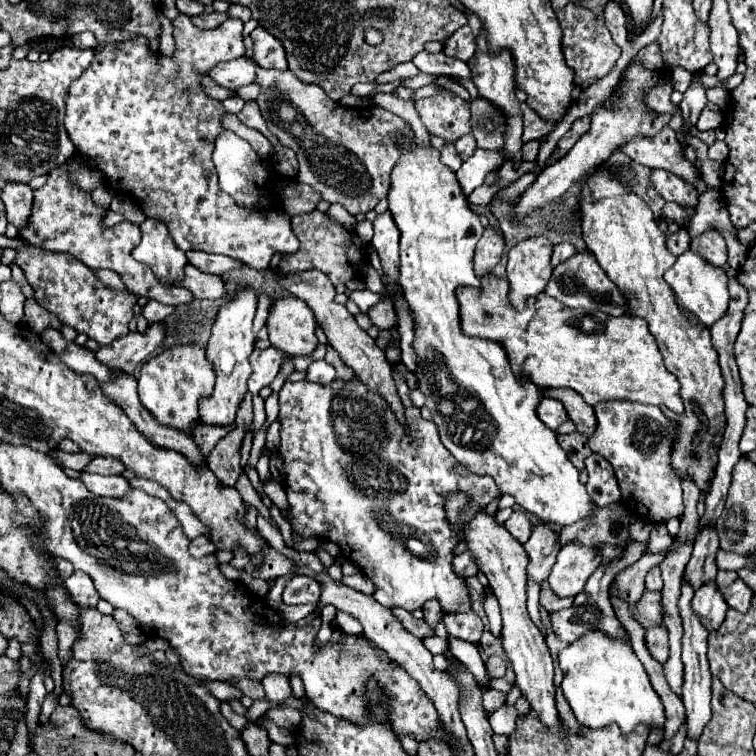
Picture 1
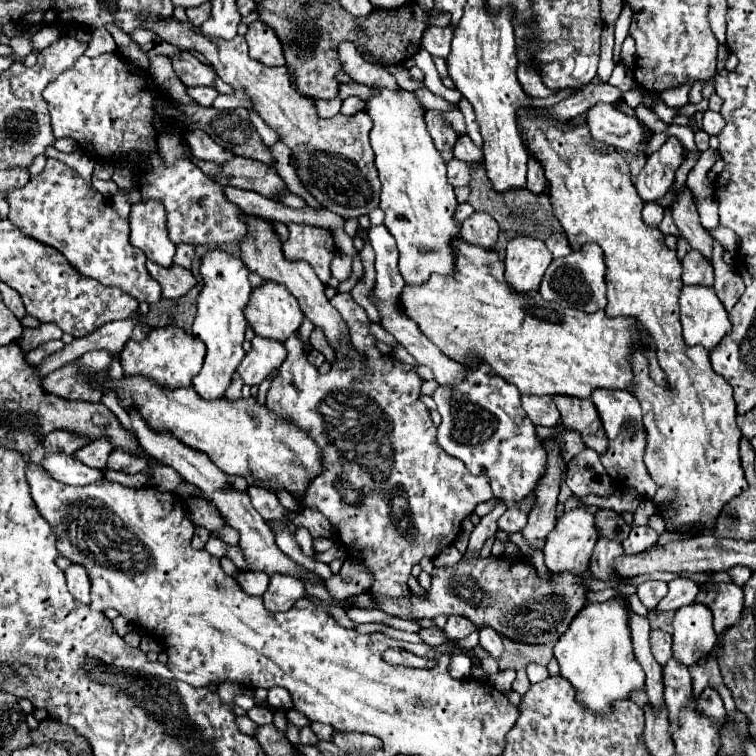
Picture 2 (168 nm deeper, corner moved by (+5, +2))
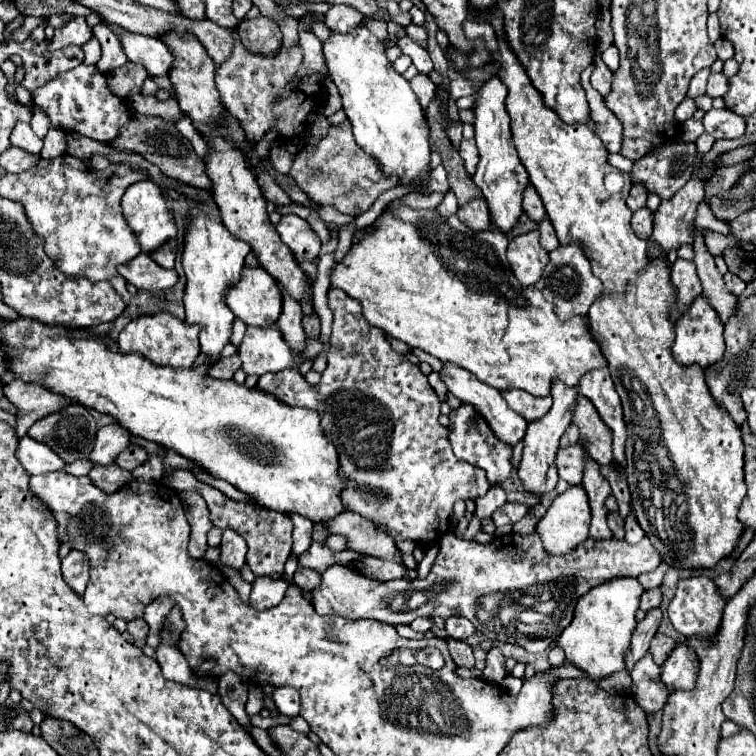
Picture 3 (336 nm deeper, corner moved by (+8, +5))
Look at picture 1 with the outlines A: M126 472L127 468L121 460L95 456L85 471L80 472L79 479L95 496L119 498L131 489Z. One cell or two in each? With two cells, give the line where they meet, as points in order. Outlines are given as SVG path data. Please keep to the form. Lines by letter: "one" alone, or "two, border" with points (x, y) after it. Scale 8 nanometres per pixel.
A: two, border (85, 471), (101, 474), (125, 474)

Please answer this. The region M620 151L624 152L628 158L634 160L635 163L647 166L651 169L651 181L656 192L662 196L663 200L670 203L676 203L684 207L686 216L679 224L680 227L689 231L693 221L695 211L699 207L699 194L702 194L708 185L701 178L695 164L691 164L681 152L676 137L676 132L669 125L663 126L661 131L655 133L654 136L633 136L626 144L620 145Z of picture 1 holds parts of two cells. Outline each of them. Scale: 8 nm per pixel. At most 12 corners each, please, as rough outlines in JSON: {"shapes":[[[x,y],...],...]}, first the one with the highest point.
{"shapes":[[[676,132],[633,136],[620,151],[648,169],[708,185],[681,152]],[[651,169],[663,200],[684,207],[679,225],[689,231],[699,207],[696,186],[676,174]]]}

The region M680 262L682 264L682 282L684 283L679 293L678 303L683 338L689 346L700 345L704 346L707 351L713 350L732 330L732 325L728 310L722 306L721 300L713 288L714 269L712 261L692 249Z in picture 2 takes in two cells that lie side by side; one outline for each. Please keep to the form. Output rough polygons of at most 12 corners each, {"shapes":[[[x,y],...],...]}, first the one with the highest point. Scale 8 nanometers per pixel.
{"shapes":[[[692,249],[680,262],[686,285],[713,286],[712,261]],[[713,286],[679,293],[683,338],[713,350],[732,330]]]}

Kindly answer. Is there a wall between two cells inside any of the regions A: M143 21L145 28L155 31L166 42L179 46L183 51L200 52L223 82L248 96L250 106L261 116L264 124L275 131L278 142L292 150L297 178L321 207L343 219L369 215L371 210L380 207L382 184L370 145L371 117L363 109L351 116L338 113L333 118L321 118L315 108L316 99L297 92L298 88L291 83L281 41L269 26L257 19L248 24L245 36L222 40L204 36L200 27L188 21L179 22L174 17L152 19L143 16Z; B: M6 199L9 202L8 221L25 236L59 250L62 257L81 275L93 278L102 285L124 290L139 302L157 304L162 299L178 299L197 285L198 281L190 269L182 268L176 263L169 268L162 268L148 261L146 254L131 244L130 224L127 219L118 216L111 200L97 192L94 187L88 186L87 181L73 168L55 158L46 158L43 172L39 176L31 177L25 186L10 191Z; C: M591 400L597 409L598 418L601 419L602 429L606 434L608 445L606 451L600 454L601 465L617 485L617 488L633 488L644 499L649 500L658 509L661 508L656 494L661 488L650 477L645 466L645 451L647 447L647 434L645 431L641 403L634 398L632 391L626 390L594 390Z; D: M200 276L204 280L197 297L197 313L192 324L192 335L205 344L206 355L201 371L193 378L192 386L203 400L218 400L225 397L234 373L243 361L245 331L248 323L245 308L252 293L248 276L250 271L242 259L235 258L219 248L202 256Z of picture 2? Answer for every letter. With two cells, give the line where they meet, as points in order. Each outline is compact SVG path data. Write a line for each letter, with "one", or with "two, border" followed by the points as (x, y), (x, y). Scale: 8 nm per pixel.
A: two, border (244, 36), (248, 54), (251, 57), (269, 66), (285, 66)
B: two, border (147, 260), (145, 268), (160, 286), (161, 294), (164, 298)
C: one
D: one

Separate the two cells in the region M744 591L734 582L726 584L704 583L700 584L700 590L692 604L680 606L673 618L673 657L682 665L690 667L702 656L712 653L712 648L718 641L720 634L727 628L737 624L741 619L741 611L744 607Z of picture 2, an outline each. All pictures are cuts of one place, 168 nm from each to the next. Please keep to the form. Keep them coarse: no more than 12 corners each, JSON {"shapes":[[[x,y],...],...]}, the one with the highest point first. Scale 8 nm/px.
{"shapes":[[[700,584],[694,602],[713,613],[718,636],[741,619],[742,587]],[[701,603],[673,618],[673,657],[690,667],[719,636]]]}

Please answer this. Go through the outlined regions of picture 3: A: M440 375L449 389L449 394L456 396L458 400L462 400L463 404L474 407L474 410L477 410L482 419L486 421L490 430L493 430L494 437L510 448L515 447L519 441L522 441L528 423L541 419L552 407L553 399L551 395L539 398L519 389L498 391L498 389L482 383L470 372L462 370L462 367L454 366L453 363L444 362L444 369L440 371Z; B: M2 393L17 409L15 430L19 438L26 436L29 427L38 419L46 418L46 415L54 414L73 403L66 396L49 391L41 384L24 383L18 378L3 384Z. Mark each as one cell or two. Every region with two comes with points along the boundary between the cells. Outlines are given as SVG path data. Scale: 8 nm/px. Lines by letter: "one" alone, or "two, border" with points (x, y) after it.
A: two, border (501, 391), (501, 396), (505, 402), (528, 422)
B: one

